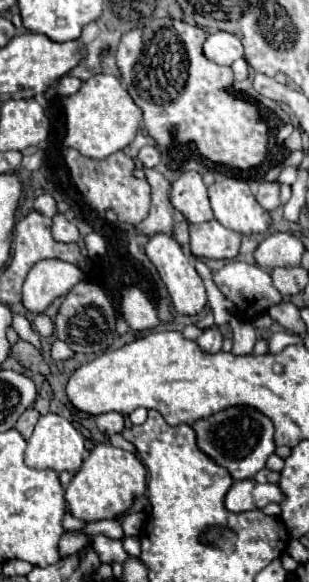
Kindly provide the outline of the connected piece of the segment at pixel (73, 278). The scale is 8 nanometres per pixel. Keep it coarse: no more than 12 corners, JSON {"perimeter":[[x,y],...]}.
{"perimeter":[[65,261],[33,265],[23,305],[43,313],[67,295],[83,273]]}

